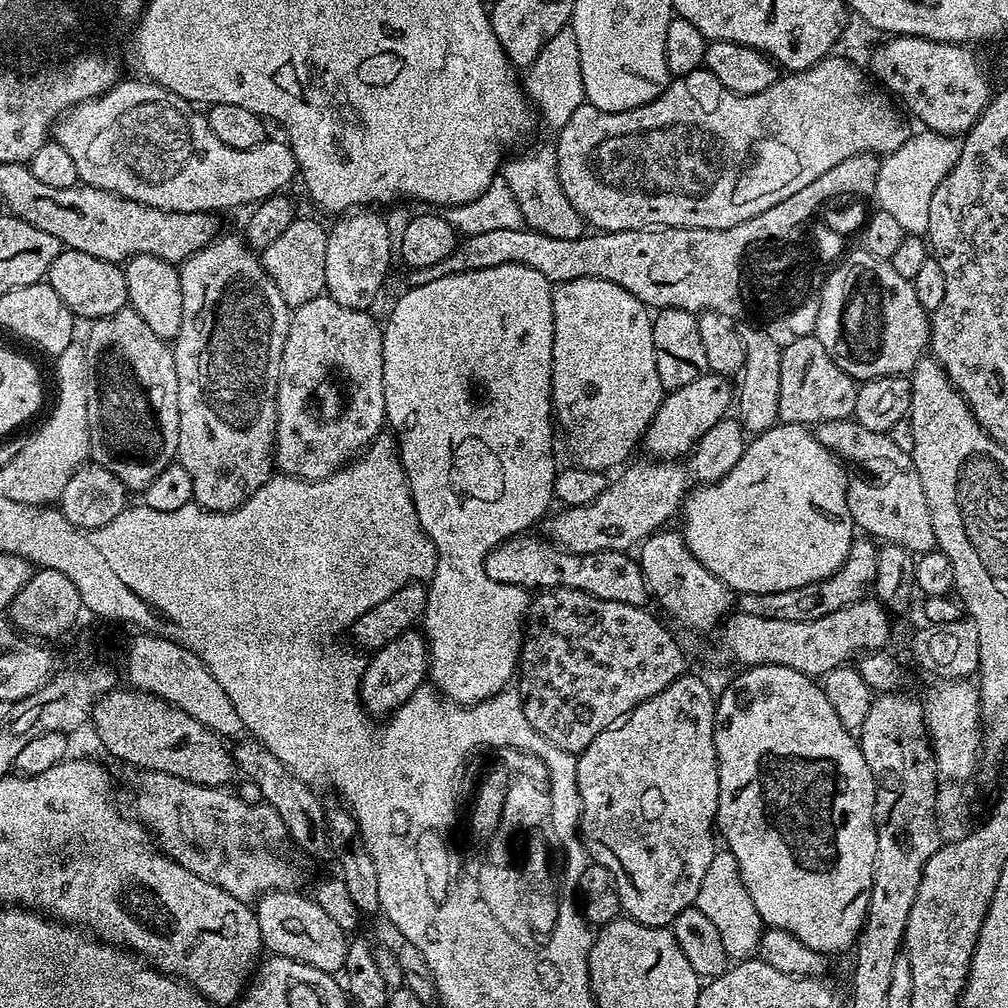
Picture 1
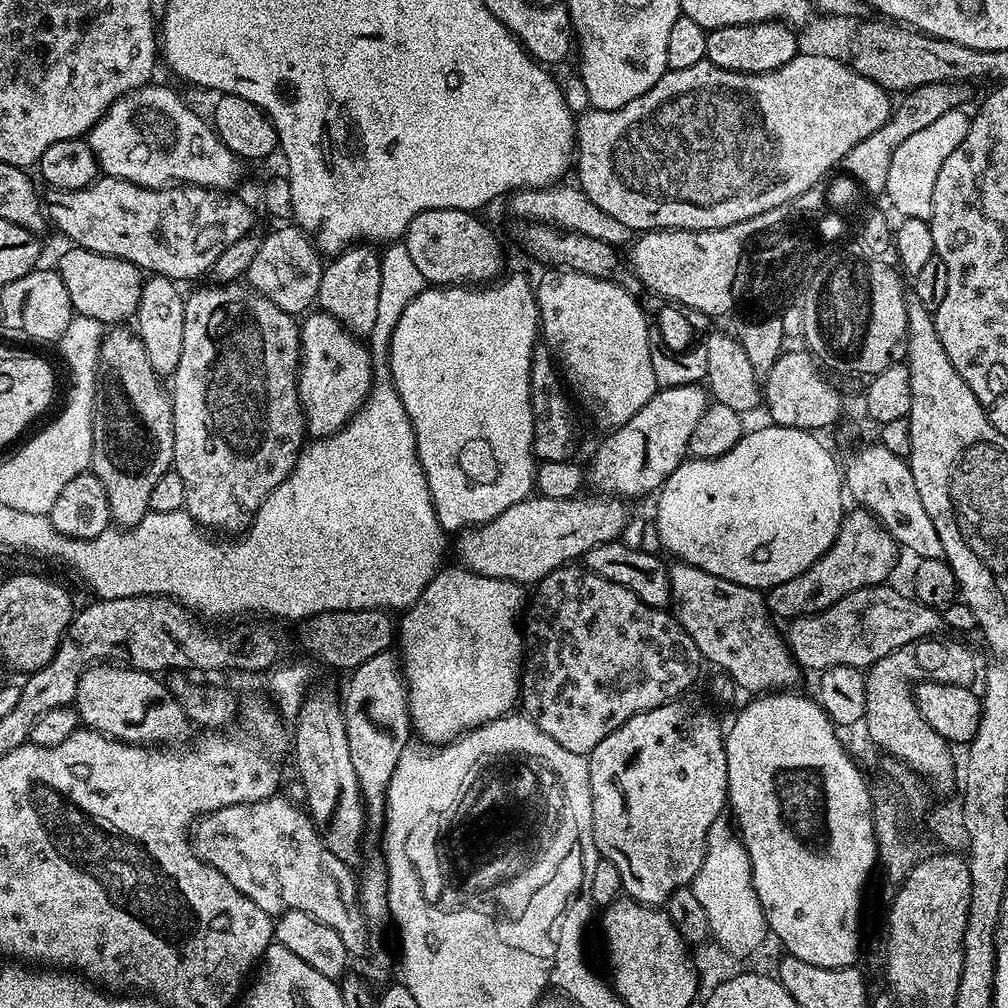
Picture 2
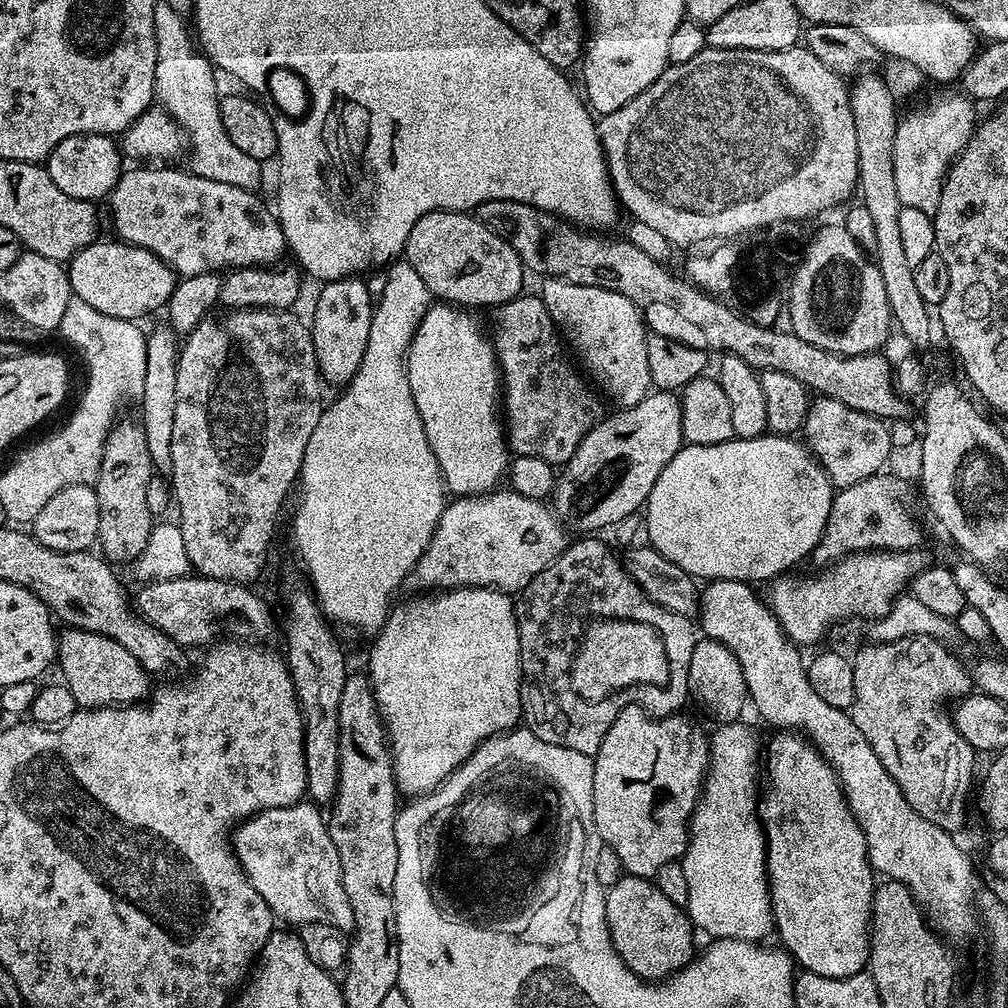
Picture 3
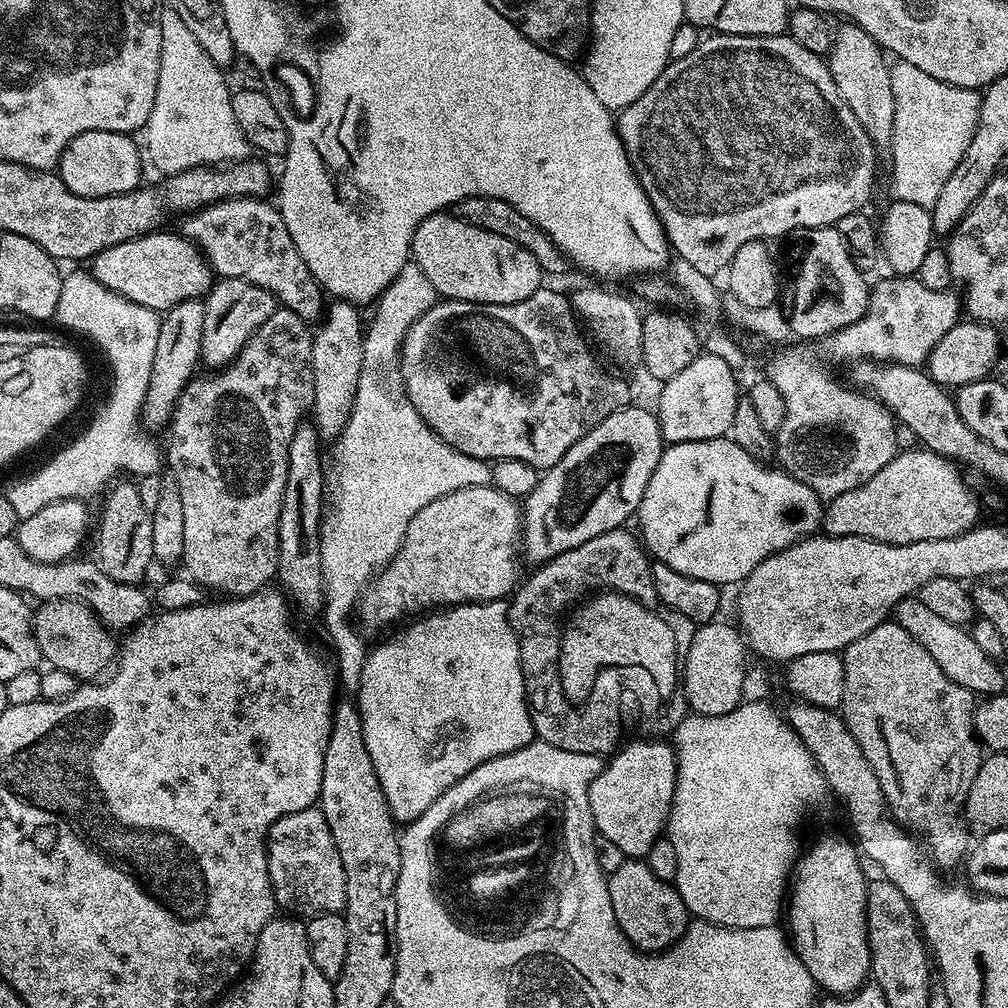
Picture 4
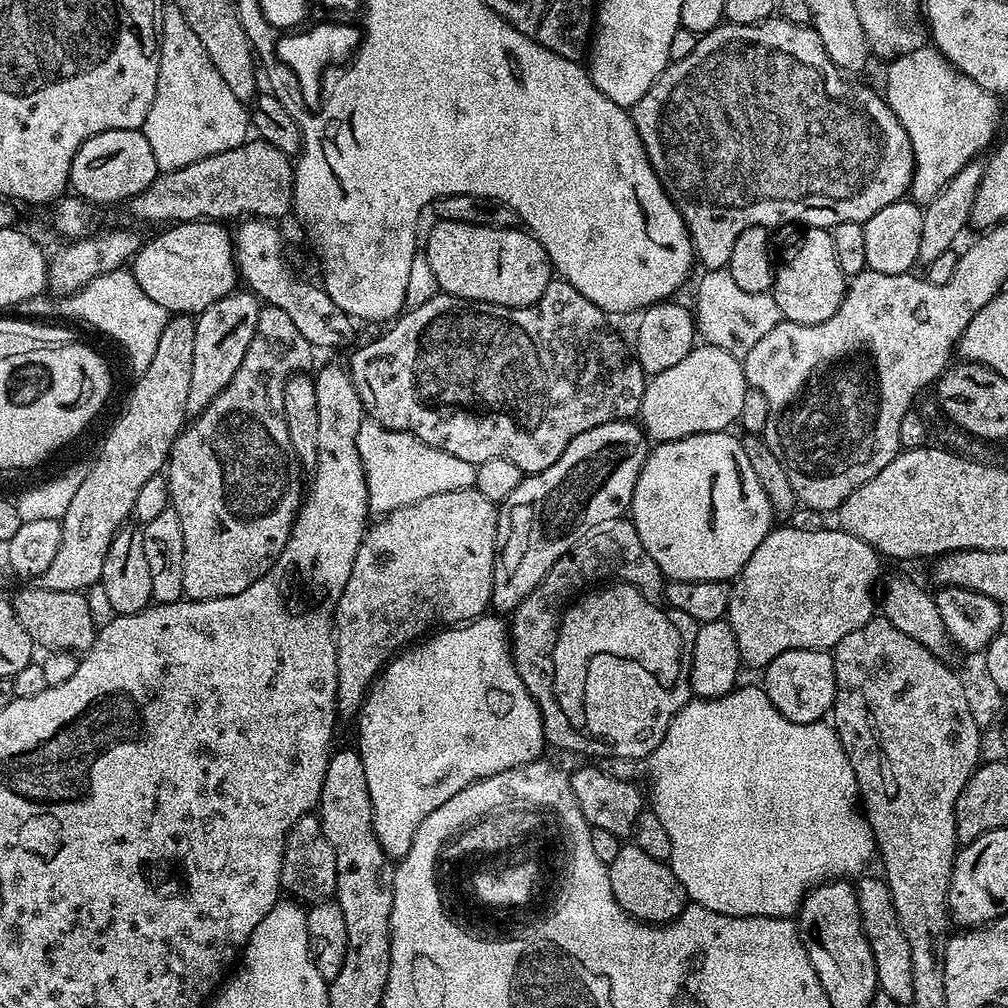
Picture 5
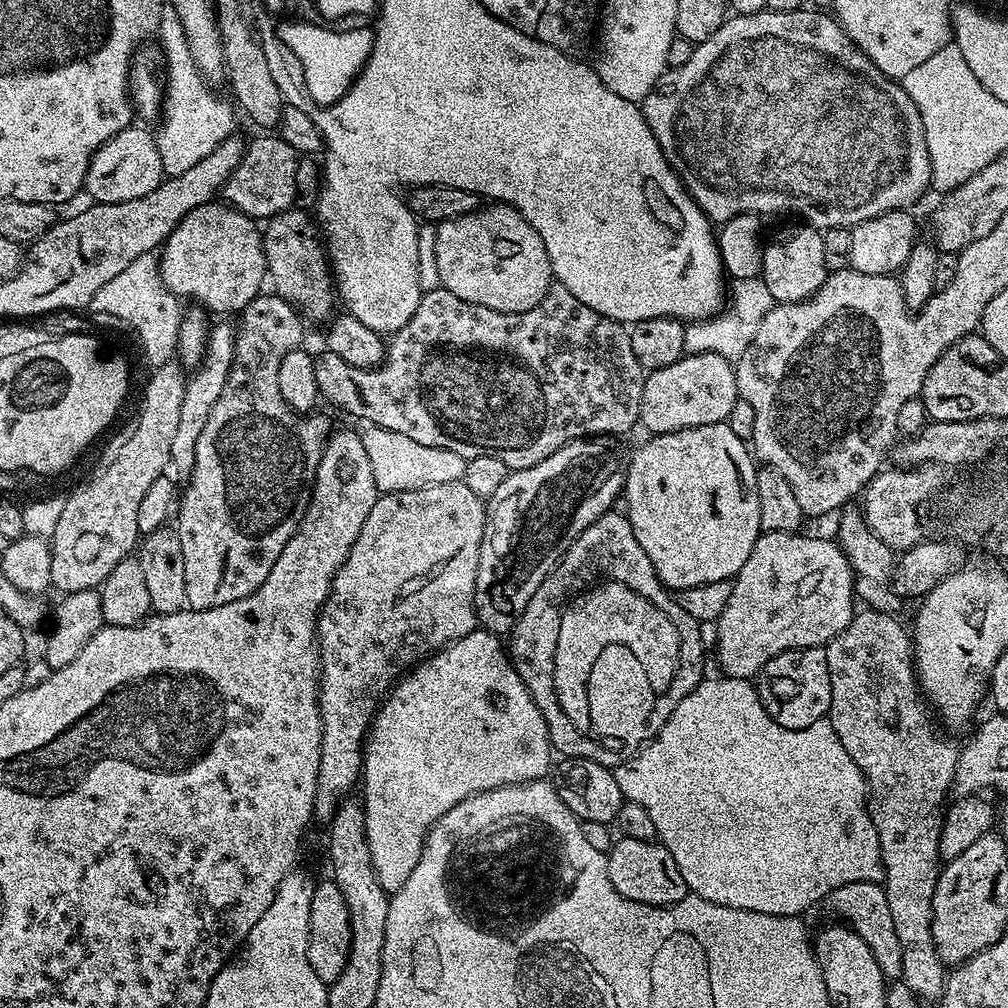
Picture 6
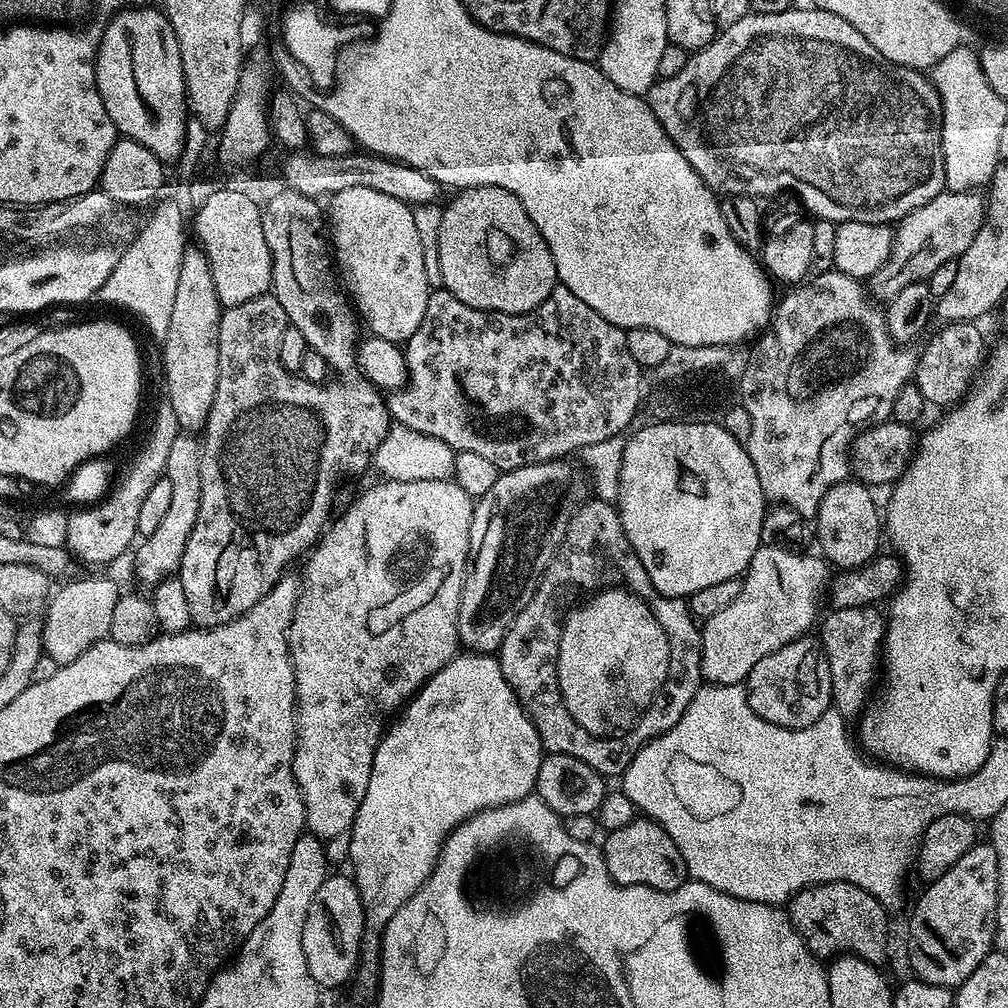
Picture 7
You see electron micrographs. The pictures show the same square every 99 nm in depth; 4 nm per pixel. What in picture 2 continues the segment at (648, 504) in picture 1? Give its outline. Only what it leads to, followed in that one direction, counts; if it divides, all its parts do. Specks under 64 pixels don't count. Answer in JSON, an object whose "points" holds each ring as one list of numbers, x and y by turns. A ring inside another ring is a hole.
{"points":[[533,494,528,499,502,510,498,518,479,526,461,531,455,537,456,556,461,565,469,572,477,572,480,576,495,580,509,580,521,586,535,586,546,574,579,561,591,548,600,544,611,544,619,541,628,524,628,508,620,498,546,498]]}

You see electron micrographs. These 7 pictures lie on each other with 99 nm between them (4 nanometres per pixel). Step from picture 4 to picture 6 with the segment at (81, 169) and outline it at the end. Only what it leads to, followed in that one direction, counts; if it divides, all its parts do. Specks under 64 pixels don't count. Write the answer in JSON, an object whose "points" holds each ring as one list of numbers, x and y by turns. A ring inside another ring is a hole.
{"points":[[136,127,123,128,92,155,83,191,89,192,95,203,130,202,130,198,142,198,142,194,150,194,150,190,154,190,165,179,157,137,144,128]]}

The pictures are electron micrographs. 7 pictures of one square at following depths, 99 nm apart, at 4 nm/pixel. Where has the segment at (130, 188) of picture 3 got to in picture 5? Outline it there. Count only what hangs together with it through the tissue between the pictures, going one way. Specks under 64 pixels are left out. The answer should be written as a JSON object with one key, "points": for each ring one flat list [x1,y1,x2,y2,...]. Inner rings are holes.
{"points":[[244,218,235,225,232,246,236,249,236,271,249,289,260,297,267,307,283,310,294,321,302,338,312,344,313,349,344,348,356,336,357,325,353,317,347,316,326,294,319,284,303,280,292,269,288,252,284,249,284,236,271,220],[237,227,237,228,236,228],[353,324,353,325,352,325]]}

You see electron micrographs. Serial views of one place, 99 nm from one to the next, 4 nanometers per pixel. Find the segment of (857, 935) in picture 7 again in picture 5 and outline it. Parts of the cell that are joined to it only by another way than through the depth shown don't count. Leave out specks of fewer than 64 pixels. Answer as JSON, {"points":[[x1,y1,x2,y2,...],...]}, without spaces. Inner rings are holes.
{"points":[[879,875,867,876,857,879,854,887,858,898,860,921,870,942,870,950,874,954,878,988,879,991,890,994,894,1002,908,1006,914,998,914,969,910,962,910,942,906,942,906,934,902,934,902,926,898,922,898,914,890,898,888,883]]}

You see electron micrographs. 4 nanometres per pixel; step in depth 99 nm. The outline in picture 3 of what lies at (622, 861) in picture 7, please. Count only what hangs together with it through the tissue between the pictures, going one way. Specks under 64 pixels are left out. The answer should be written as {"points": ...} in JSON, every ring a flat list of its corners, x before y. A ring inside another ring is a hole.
{"points":[[625,874,618,882,614,882,614,886,610,886,605,891,604,901,606,902,606,922,614,950,620,955,626,967,641,980,663,982,669,976,676,975,681,968,688,965,689,960,693,959,694,925,689,920,687,911,681,905,670,902,670,898,666,898,666,894,662,894,660,887,651,879]]}

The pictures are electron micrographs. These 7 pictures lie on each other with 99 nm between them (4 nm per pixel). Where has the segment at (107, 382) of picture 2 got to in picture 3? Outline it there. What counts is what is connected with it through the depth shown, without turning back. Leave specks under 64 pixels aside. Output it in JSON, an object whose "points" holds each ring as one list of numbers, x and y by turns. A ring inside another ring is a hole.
{"points":[[117,419,108,432,104,443,104,453,100,463,100,473,94,485,98,494,98,537,103,555,113,565,131,565,150,542,154,518,150,506,146,506,146,486,154,475,150,446,146,442,143,423,139,419]]}

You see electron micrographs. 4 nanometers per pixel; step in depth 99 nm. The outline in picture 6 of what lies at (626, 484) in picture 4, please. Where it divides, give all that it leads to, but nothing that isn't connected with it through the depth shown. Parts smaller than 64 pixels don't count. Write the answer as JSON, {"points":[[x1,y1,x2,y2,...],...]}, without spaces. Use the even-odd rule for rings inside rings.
{"points":[[594,436,582,440,571,440,550,458,529,468,509,471,506,482,494,490,484,509,484,533,478,554,478,570,474,586,474,606,479,627,485,632,497,634,511,633,516,627,516,619,526,610,534,590,542,586,562,558,567,548,578,539,582,530,606,513,613,511,612,504,621,499,624,490,626,452,615,436]]}

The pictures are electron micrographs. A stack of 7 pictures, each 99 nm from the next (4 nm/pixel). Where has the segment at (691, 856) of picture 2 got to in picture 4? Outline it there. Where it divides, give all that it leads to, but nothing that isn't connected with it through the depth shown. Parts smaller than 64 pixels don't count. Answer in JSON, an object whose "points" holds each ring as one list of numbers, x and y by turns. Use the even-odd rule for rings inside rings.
{"points":[[660,738,643,739,617,747,611,753,612,761,590,782,590,814,596,831,619,846,626,858,647,857,654,842,661,839,676,789,675,747]]}

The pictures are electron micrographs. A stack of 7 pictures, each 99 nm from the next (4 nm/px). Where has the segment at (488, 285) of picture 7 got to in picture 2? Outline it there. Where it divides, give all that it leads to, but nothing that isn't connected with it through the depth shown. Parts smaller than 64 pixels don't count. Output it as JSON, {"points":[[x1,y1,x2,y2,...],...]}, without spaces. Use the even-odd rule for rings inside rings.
{"points":[[431,208,418,214,410,222,408,231,402,237,402,243,406,246,406,250,410,250,414,266,418,266,422,278,429,285,484,286,501,275,499,272,504,264,504,256,500,253,500,244,496,241,495,234,476,216,479,215,464,212,461,208]]}

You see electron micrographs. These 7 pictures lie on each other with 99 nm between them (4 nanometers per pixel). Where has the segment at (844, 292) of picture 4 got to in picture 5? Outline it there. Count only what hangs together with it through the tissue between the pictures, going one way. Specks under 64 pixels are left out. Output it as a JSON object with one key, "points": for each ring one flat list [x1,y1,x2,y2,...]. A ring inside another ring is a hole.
{"points":[[808,228,800,245,784,265,777,267,770,289,777,300,783,319,799,324,826,322,830,314,838,310,844,300,846,278,838,266,838,254,834,254,834,238,827,228]]}

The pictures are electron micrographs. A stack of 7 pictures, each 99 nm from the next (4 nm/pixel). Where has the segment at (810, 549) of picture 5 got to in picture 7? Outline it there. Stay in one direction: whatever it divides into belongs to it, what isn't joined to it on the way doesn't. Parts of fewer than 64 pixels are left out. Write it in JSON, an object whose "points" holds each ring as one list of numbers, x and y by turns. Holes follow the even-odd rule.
{"points":[[762,546,754,558,750,558,734,602,730,602,730,606,726,606,719,614,714,614,714,618,703,621,700,633,700,674,707,683,744,684,750,670,754,670,754,666,758,666,766,654,774,654,774,650,782,650,782,646,801,640,817,627,821,615,820,599,825,599,826,585,830,580,830,565,823,556,808,554,804,550]]}

